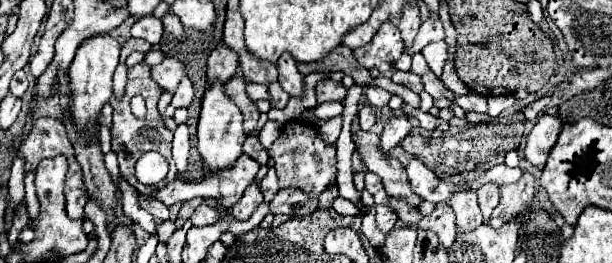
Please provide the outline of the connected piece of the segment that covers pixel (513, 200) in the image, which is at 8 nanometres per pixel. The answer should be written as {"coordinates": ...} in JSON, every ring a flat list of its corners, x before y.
{"coordinates":[[525,173,517,183,513,185,503,185,501,187,501,199,499,199,499,205,495,207,491,219,489,219,489,225,499,229,501,225,505,225,513,215,519,215,523,213,533,197,535,197,535,179,533,175]]}

